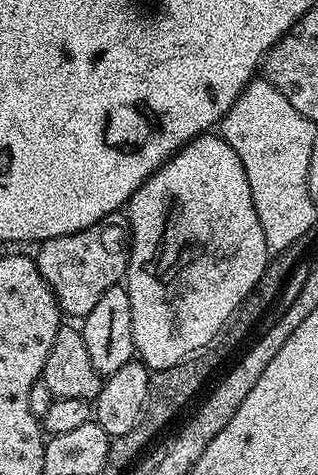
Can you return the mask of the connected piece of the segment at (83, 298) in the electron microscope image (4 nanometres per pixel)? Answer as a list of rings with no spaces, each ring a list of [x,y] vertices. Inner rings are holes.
[[[116,212],[97,220],[87,230],[78,230],[65,236],[38,243],[33,257],[41,276],[49,284],[59,301],[64,315],[72,314],[76,320],[87,317],[109,288],[120,285],[131,258],[131,228],[126,213]]]

